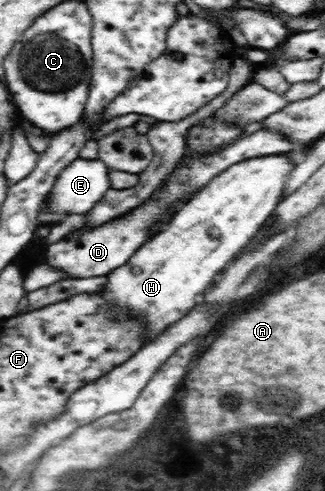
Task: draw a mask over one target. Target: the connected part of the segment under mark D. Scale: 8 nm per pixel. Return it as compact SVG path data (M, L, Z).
M261 128L246 137L239 138L236 143L226 146L218 153L188 157L188 159L184 159L180 168L169 175L164 186L160 186L157 191L154 191L150 198L126 214L106 221L102 225L73 230L61 241L47 246L43 250L39 262L45 262L50 267L66 271L72 279L106 276L112 269L124 265L142 244L148 242L156 234L155 229L159 227L160 223L168 216L174 215L178 202L188 201L194 197L195 193L210 183L213 177L230 168L233 163L240 163L242 160L250 160L255 157L284 154L288 151L302 149L306 145L292 142L278 131Z

